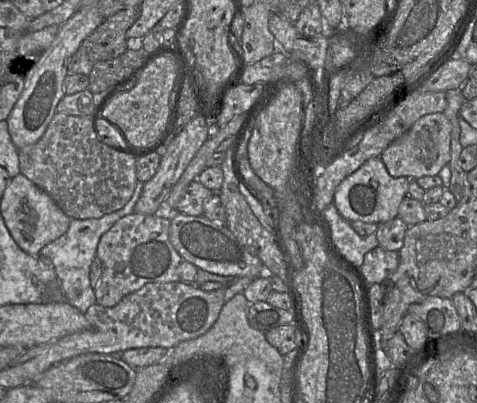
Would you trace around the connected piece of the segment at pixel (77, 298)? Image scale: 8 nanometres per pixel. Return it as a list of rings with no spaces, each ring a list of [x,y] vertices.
[[[138,181],[133,195],[120,210],[106,214],[101,218],[74,219],[70,221],[68,230],[58,239],[44,246],[38,256],[48,257],[54,266],[60,281],[66,302],[85,314],[88,308],[96,303],[94,289],[90,285],[90,266],[96,256],[100,237],[106,233],[119,219],[134,212],[134,207],[142,193],[144,183]]]

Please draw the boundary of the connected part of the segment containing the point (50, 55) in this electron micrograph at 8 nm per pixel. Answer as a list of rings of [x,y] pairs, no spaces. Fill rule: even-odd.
[[[81,7],[73,16],[64,22],[51,45],[41,54],[36,64],[25,74],[24,89],[15,103],[8,119],[8,130],[12,142],[21,149],[36,143],[45,133],[56,107],[64,97],[63,82],[68,74],[67,65],[70,58],[79,50],[86,39],[98,26],[104,17],[97,7]]]

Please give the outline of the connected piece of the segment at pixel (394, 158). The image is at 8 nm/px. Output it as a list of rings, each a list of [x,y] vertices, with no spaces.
[[[443,112],[426,114],[392,141],[379,157],[392,177],[419,178],[437,175],[451,159],[451,131],[452,124]]]

